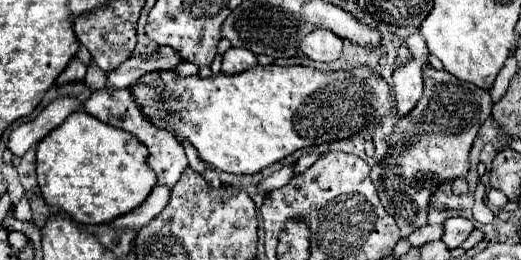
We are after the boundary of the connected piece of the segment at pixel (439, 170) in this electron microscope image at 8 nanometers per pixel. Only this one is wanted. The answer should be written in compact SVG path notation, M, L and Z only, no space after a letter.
M427 66L423 70L423 96L417 106L417 118L397 122L389 156L371 168L371 180L385 210L395 218L401 232L413 232L427 224L427 206L433 190L443 180L465 178L469 170L469 150L479 126L491 116L491 94L457 80L445 70Z

